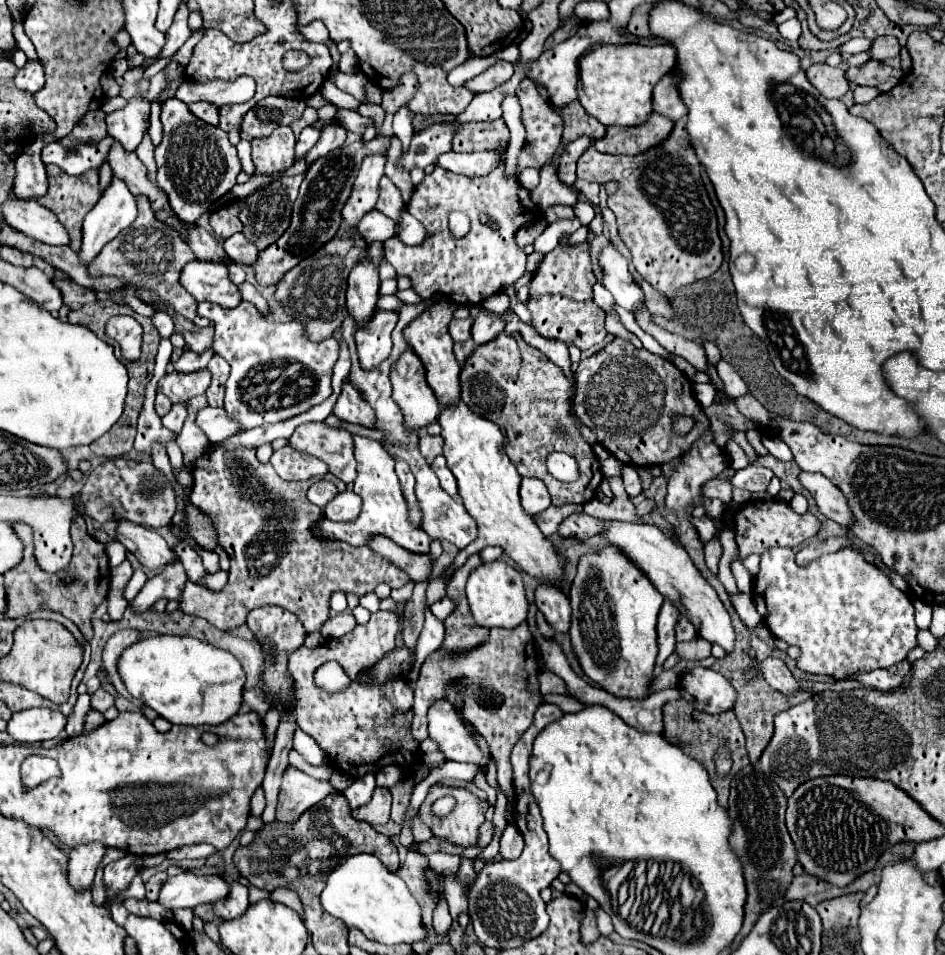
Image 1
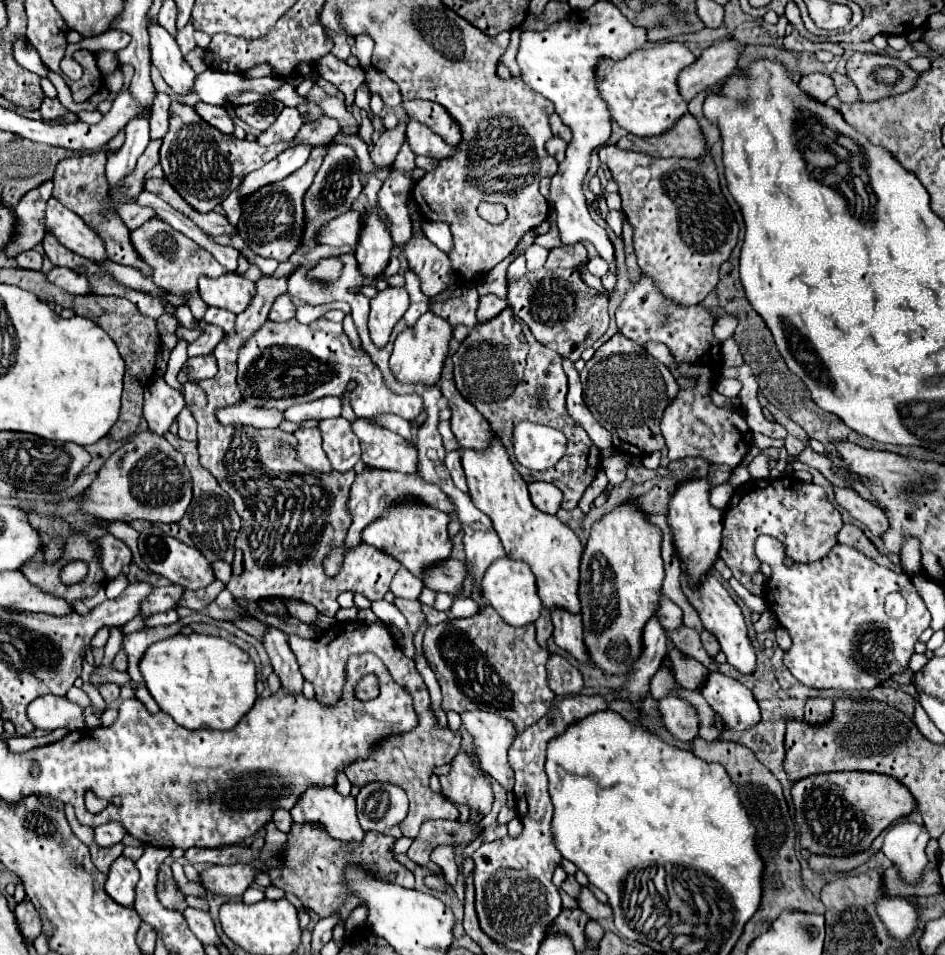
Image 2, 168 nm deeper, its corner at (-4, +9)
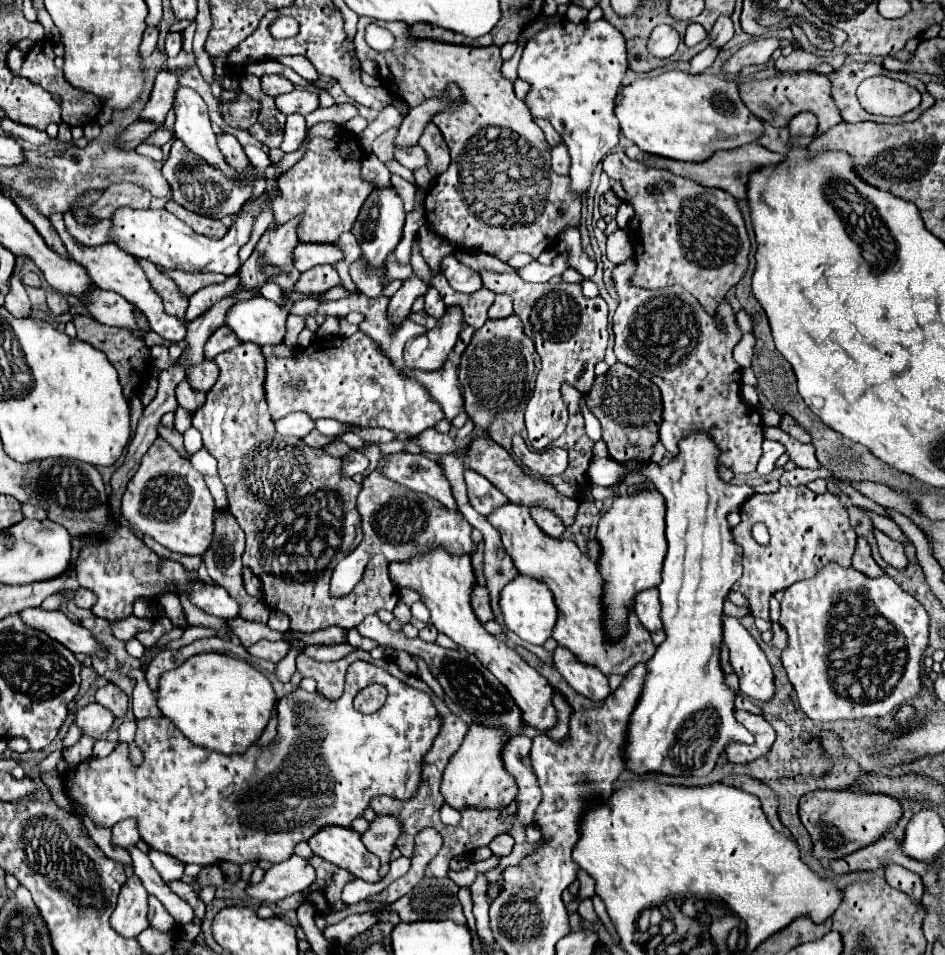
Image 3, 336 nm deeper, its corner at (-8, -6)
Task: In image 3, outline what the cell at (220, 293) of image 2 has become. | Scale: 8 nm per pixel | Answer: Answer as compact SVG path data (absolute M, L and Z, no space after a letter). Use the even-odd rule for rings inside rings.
M254 297L244 303L236 303L226 317L226 325L242 339L264 345L280 345L286 335L288 313L274 301Z

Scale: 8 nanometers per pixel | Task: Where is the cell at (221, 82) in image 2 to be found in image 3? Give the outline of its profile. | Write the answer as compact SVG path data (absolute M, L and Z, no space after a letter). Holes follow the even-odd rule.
M294 89L294 91L290 91L290 93L284 93L284 95L276 97L276 103L278 103L278 109L280 109L284 115L290 115L290 113L308 115L308 113L312 113L314 109L318 109L320 99L318 99L318 93L314 93L314 91Z

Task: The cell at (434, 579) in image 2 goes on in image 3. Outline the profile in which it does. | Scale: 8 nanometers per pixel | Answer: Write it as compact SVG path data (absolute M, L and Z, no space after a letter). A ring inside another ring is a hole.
M480 585L474 587L474 591L472 591L472 607L474 607L474 611L476 611L476 615L478 615L478 619L482 623L494 619L494 613L492 613L492 607L490 607L490 599L488 599L488 589L486 587L480 587Z

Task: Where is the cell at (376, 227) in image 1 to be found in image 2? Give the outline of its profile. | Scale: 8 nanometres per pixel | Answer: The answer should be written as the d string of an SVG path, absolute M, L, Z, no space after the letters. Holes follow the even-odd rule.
M350 210L324 224L318 240L328 246L356 246L356 240L360 238L360 224L364 224L364 220L360 220L360 212Z

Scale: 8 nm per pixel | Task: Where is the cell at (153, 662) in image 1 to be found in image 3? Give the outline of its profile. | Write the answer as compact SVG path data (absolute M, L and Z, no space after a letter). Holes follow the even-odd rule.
M200 653L160 677L158 707L194 745L218 753L244 753L276 713L276 693L266 675L224 653Z

